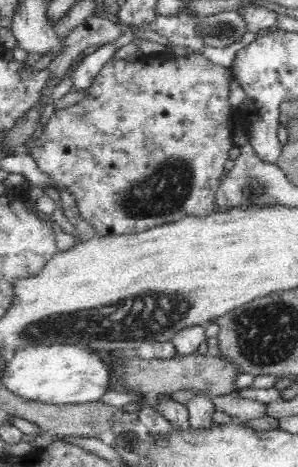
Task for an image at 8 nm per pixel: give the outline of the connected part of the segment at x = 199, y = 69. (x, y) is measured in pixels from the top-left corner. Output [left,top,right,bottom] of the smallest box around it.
[28,53,234,236]

